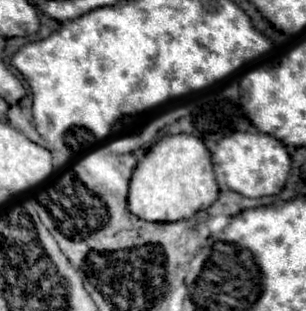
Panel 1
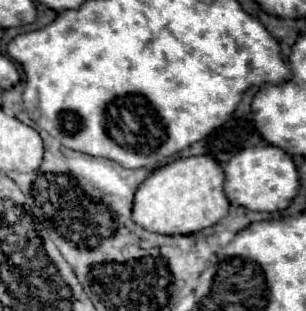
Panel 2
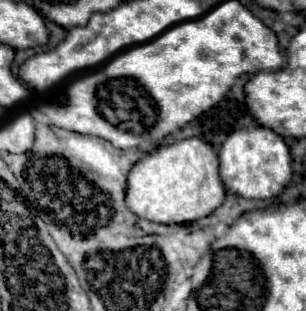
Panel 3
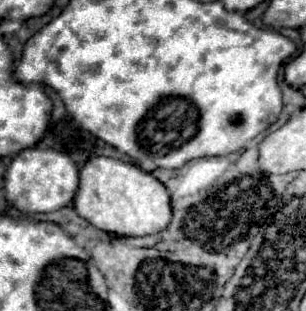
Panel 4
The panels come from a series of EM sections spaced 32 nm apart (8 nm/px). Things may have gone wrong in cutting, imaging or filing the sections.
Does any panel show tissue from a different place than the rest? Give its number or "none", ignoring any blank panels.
none

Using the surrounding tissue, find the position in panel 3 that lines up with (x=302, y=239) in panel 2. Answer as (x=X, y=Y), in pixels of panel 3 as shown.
(x=298, y=230)

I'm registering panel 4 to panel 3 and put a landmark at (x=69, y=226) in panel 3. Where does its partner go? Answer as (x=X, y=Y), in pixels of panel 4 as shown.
(x=230, y=239)

